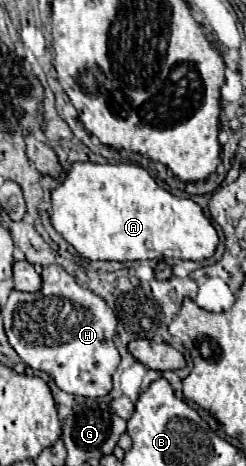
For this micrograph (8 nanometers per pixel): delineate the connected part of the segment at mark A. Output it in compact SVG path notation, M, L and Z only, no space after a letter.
M76 162L64 182L52 192L52 226L88 260L150 260L180 258L192 262L208 260L220 242L218 232L204 210L190 198L176 198L160 188L154 178L136 164L94 164Z

